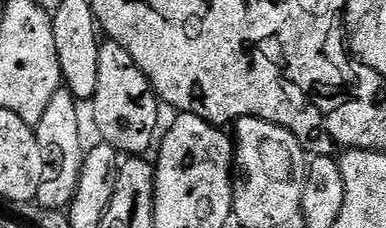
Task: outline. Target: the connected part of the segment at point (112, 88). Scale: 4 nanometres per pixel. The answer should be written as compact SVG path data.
M112 41L102 42L99 49L99 85L93 94L91 106L93 123L101 134L98 136L122 156L141 157L149 146L154 146L159 135L157 122L161 119L163 107L153 92L149 78L143 69L139 69L139 65L135 65L131 53L127 53L123 45Z

